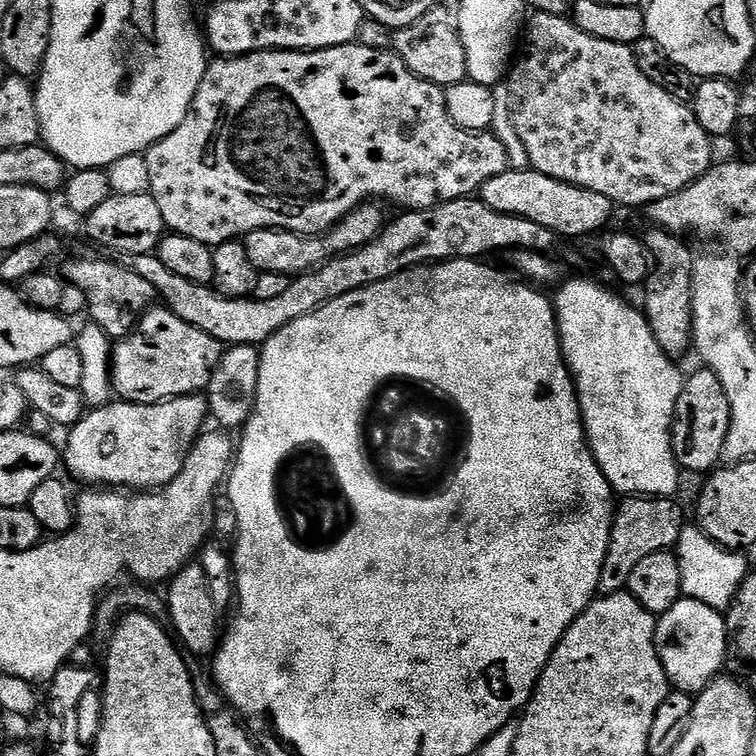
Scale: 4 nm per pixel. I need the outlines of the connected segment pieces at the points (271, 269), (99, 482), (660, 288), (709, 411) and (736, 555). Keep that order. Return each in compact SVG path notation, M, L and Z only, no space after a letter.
M365 202L359 204L349 216L344 216L329 232L323 236L303 236L297 232L287 232L281 228L263 228L249 232L246 247L249 261L257 273L282 274L289 278L305 276L320 267L325 260L333 260L336 256L345 256L348 252L358 250L382 231L386 223L386 215L379 203Z
M197 394L194 396L179 396L173 400L163 400L157 404L126 404L123 402L113 402L103 404L101 408L91 409L71 430L67 433L68 449L63 449L62 460L68 468L80 480L85 480L88 486L111 486L116 490L159 490L165 488L184 469L184 458L188 455L194 441L205 431L204 419L209 419L207 395Z
M653 227L652 233L646 236L648 249L652 252L652 273L648 275L648 279L642 285L644 291L644 304L642 303L642 311L648 320L650 330L654 334L654 338L658 342L658 346L662 346L662 350L673 358L681 358L693 347L692 343L692 270L694 267L694 255L683 244L679 235L671 232L665 232L663 228Z
M701 367L699 371L685 379L682 394L678 394L676 419L672 421L672 449L676 455L677 464L685 473L708 474L724 459L732 407L726 398L726 390L722 390L722 382L718 382L712 370Z
M698 526L684 527L674 553L681 566L681 593L689 600L700 600L717 610L727 610L731 606L736 591L750 572L743 551L721 548Z

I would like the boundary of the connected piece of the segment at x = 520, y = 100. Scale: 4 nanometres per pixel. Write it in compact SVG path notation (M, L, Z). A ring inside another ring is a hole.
M537 12L527 21L518 56L521 60L511 65L506 87L512 95L514 130L530 154L531 171L606 194L613 205L643 209L690 186L712 167L713 137L698 126L685 101L666 94L638 70L629 45L594 38L567 15Z

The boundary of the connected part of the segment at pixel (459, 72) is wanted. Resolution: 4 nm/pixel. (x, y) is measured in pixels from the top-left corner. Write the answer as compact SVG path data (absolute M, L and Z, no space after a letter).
M443 6L431 8L418 22L409 28L395 29L391 47L396 55L406 62L409 72L431 84L447 86L469 79L466 64L466 50L463 49L457 17Z

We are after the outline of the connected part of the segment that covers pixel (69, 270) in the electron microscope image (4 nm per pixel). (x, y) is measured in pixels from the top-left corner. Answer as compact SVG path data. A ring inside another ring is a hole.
M82 260L63 261L64 272L62 276L69 285L74 284L84 292L84 300L88 303L88 312L91 323L97 324L113 341L123 340L125 336L134 331L139 324L141 316L153 307L157 299L154 286L142 278L132 268L123 263L115 264L112 260Z

